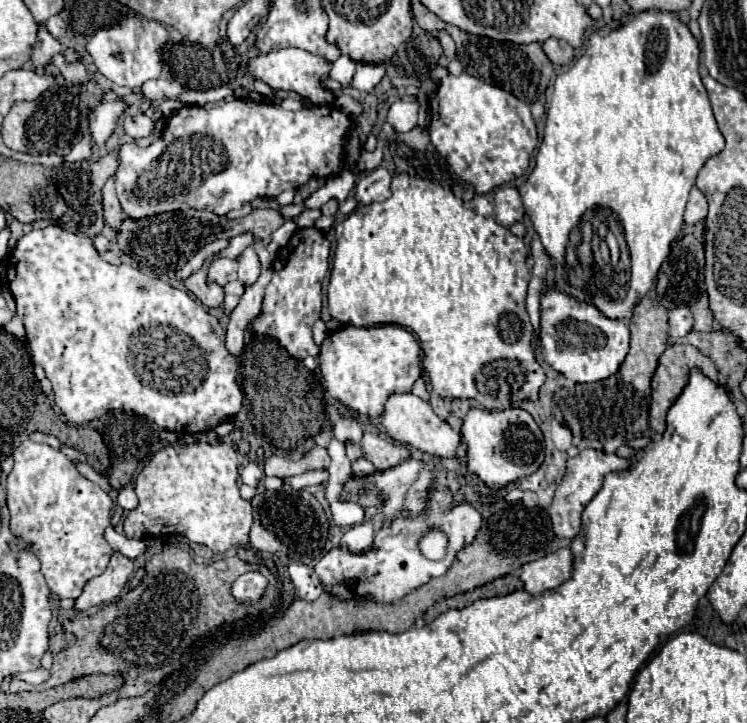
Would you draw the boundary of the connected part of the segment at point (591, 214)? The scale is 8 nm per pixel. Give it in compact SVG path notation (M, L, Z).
M640 12L618 30L594 32L590 36L588 50L584 52L584 56L556 78L552 102L546 112L544 140L536 154L536 166L528 176L526 184L520 188L520 196L524 200L524 210L530 216L536 234L544 244L546 254L554 262L554 270L556 270L554 286L558 288L558 292L566 292L574 296L578 302L594 304L604 316L610 316L612 320L630 320L630 316L634 316L634 304L638 304L638 300L642 300L654 288L660 266L664 264L666 256L670 256L672 242L680 234L680 226L684 222L682 220L684 206L688 202L688 194L692 186L696 184L696 176L700 168L706 164L706 160L720 154L724 148L724 138L712 116L710 100L700 80L698 66L700 66L700 42L690 34L686 24L676 20L672 12Z

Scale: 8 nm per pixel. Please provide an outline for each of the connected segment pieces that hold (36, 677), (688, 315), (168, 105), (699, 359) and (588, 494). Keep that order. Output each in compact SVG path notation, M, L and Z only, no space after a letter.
M38 668L38 670L32 670L32 672L20 672L20 674L16 674L16 678L26 680L30 684L44 684L50 678L50 672L44 670L44 668Z
M686 306L684 308L676 308L676 310L670 310L668 312L668 318L670 318L670 332L668 334L672 338L682 338L688 332L692 332L694 318L692 318L692 312Z
M169 99L166 102L162 102L160 106L154 106L154 112L160 112L163 116L169 118L176 111L182 108L182 104L177 99Z
M674 344L662 354L660 364L656 368L656 374L652 378L652 404L650 404L650 428L652 430L656 430L660 434L666 430L666 412L670 410L670 404L674 404L674 400L678 400L678 396L682 394L682 388L686 388L686 380L690 378L690 370L692 368L700 368L706 378L710 378L716 384L720 384L720 378L718 378L718 372L714 368L714 362L710 358L706 358L704 354L700 354L698 348Z
M582 450L576 458L568 458L566 474L564 474L562 482L558 484L558 488L554 492L554 500L548 508L554 534L558 538L566 538L566 540L572 540L574 536L578 536L582 530L582 524L580 524L582 512L584 512L586 504L594 498L594 494L600 490L604 476L610 472L622 472L628 468L628 464L630 462L626 458L602 452L602 450Z

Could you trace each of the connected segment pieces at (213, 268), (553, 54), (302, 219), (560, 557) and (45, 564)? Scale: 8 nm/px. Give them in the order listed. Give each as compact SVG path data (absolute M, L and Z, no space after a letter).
M218 256L210 262L206 280L214 282L214 284L220 284L220 286L226 286L228 282L236 280L236 272L238 272L238 260Z
M548 38L546 42L542 42L542 48L544 48L546 56L552 60L552 64L566 66L566 64L572 64L572 60L574 60L574 48L564 40Z
M304 210L304 212L298 216L296 224L298 224L298 228L312 228L312 226L314 226L314 220L316 220L318 216L320 216L318 210Z
M560 548L536 562L528 562L522 566L522 582L526 592L540 594L544 590L558 588L566 580L570 580L574 570L574 554L570 548Z
M24 440L14 450L14 468L6 478L6 494L8 494L8 510L10 510L10 530L16 538L22 538L28 544L28 550L36 554L42 564L42 574L46 584L54 596L76 600L82 594L82 588L88 580L100 576L110 562L114 550L108 546L104 538L104 530L110 526L110 510L112 498L92 480L84 478L74 462L62 454L60 450L50 448L48 444L36 444L32 440Z

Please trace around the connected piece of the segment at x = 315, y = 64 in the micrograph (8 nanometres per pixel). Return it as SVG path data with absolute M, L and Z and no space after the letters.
M284 48L284 50L260 54L258 58L248 62L248 70L250 70L252 78L266 82L274 90L296 92L312 106L334 106L334 102L336 102L334 92L330 88L322 86L322 80L326 80L330 76L330 68L332 68L332 62L322 60L322 56L314 56L300 48Z

